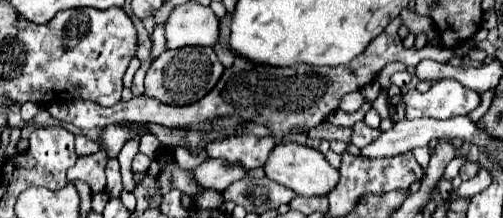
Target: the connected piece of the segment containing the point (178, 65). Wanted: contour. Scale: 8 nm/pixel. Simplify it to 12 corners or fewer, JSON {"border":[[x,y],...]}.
{"border":[[212,47],[164,51],[144,95],[190,105],[214,89],[224,67]]}

